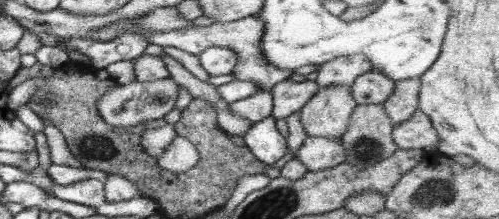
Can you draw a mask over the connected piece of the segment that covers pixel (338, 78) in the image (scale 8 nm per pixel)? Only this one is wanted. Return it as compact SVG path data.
M364 54L338 56L321 64L317 71L316 82L320 87L346 86L349 88L359 75L370 72L371 66L367 55Z

